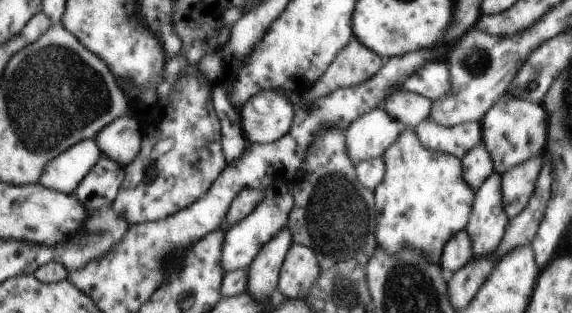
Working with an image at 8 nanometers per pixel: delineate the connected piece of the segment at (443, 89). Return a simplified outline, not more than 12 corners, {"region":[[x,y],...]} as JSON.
{"region":[[446,60],[426,64],[396,90],[436,102],[451,91]]}

